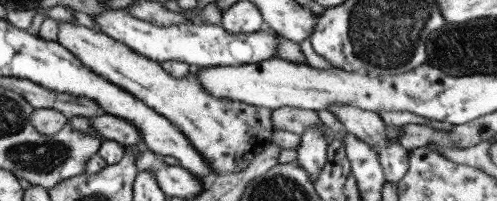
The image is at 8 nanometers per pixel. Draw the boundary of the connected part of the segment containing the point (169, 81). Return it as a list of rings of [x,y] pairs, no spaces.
[[[58,21],[55,41],[63,46],[86,68],[104,80],[144,102],[156,114],[173,124],[207,162],[213,177],[244,170],[265,145],[270,142],[274,128],[270,110],[248,106],[244,102],[217,99],[198,82],[197,67],[189,67],[185,77],[175,77],[153,60],[129,49],[124,43],[103,32]]]

